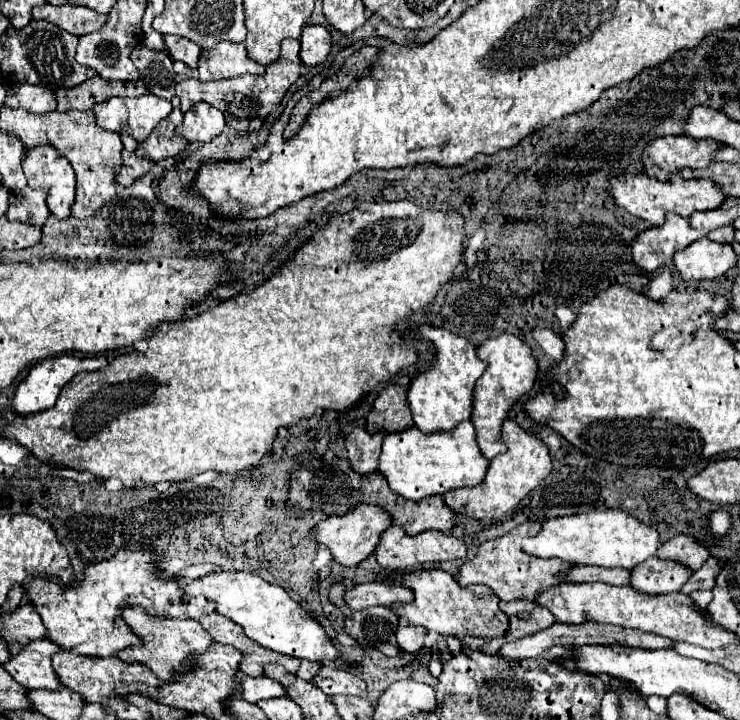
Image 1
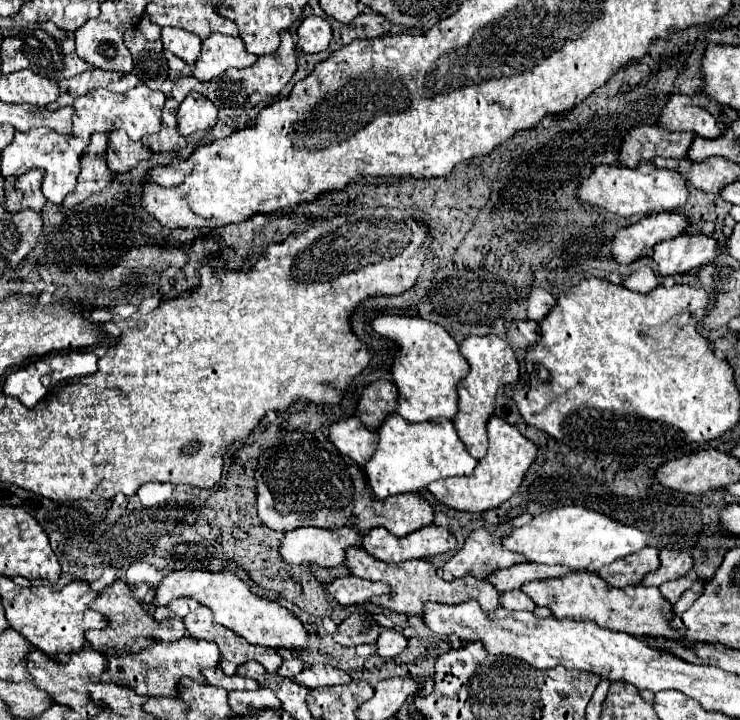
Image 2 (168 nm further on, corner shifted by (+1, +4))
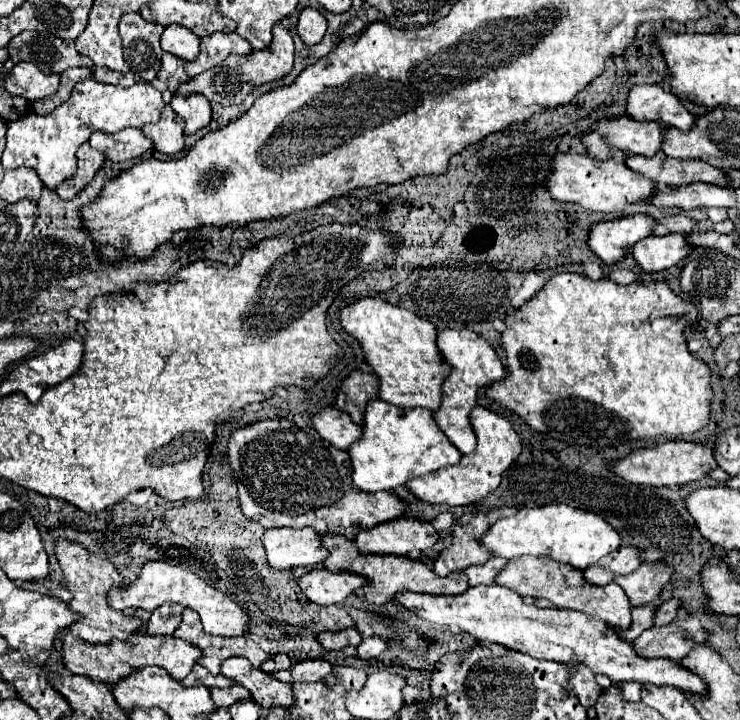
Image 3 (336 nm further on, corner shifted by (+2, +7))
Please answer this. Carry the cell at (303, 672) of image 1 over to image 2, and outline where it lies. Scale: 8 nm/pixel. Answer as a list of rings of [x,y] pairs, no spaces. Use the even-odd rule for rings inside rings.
[[[291,658],[291,660],[283,660],[283,664],[279,666],[277,674],[279,674],[279,676],[287,676],[287,678],[295,678],[303,668],[305,668],[303,660],[299,660],[299,658]]]

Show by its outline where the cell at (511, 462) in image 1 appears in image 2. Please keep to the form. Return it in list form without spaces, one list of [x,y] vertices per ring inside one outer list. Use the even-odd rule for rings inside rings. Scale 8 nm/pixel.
[[[493,416],[487,422],[487,432],[489,432],[489,450],[487,454],[479,460],[475,472],[471,476],[461,476],[461,478],[445,478],[439,482],[431,482],[427,488],[435,498],[449,508],[461,510],[461,512],[485,512],[501,506],[507,502],[521,486],[527,470],[537,458],[537,446],[527,440],[515,426],[507,424],[503,418]]]

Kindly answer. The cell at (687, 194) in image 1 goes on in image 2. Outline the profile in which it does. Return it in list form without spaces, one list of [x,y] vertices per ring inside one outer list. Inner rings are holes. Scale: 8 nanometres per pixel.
[[[641,162],[637,168],[627,166],[597,166],[595,172],[589,178],[581,180],[579,200],[599,206],[603,210],[615,212],[619,216],[631,218],[645,218],[655,212],[671,212],[687,204],[689,200],[689,186],[687,178],[681,174],[675,174],[675,170],[667,168],[655,168],[653,162]]]

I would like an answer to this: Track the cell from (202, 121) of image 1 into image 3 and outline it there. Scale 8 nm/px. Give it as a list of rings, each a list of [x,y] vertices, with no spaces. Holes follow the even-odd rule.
[[[174,95],[170,105],[184,119],[186,135],[196,133],[198,129],[202,129],[210,123],[212,111],[210,111],[210,103],[204,95]]]

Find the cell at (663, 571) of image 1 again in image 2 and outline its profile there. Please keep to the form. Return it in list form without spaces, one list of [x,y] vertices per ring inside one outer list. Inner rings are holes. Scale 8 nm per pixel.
[[[645,548],[627,558],[619,558],[611,566],[601,568],[599,576],[603,576],[615,588],[625,588],[625,586],[639,586],[643,578],[649,572],[655,572],[657,568],[659,568],[657,550]]]

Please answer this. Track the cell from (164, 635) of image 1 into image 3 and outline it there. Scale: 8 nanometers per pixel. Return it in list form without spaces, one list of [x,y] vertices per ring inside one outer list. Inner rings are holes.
[[[58,537],[56,539],[56,559],[62,567],[62,583],[64,587],[72,593],[72,601],[68,603],[70,609],[74,613],[78,613],[82,619],[78,619],[76,623],[72,623],[68,627],[68,631],[76,637],[80,637],[82,641],[86,643],[94,643],[94,645],[106,645],[110,643],[112,639],[128,639],[130,635],[134,635],[136,631],[144,631],[140,621],[134,619],[134,617],[124,617],[120,611],[114,611],[108,601],[106,601],[106,595],[108,595],[108,589],[112,587],[120,587],[122,581],[120,581],[120,575],[116,571],[116,567],[108,561],[108,559],[100,559],[100,557],[94,557],[92,553],[88,553],[86,547],[82,547],[80,543],[76,541],[70,541],[70,539],[64,539],[64,537]]]

